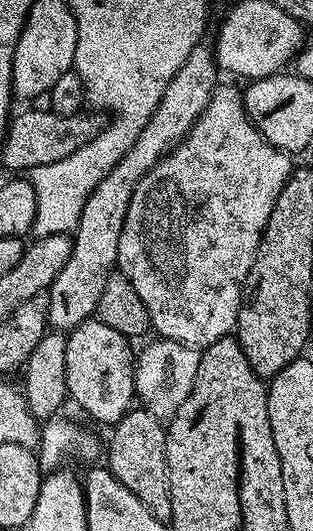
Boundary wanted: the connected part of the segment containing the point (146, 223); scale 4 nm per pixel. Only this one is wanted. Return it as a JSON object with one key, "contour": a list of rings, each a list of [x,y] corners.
{"contour":[[[220,85],[209,100],[205,112],[201,112],[201,116],[193,124],[190,132],[183,137],[183,141],[174,150],[170,150],[152,170],[145,172],[145,176],[141,176],[141,180],[133,188],[129,208],[125,212],[125,224],[121,228],[121,244],[117,244],[119,257],[117,266],[129,280],[129,284],[133,284],[137,296],[141,296],[141,301],[145,303],[145,308],[149,312],[151,330],[158,337],[168,338],[186,346],[202,348],[228,337],[236,329],[239,305],[243,302],[243,283],[246,282],[251,271],[259,241],[265,232],[265,224],[269,224],[269,212],[273,212],[273,204],[277,204],[277,196],[281,196],[281,188],[291,177],[293,169],[291,162],[293,162],[292,155],[269,144],[248,118],[244,91],[238,90],[235,86]]]}

